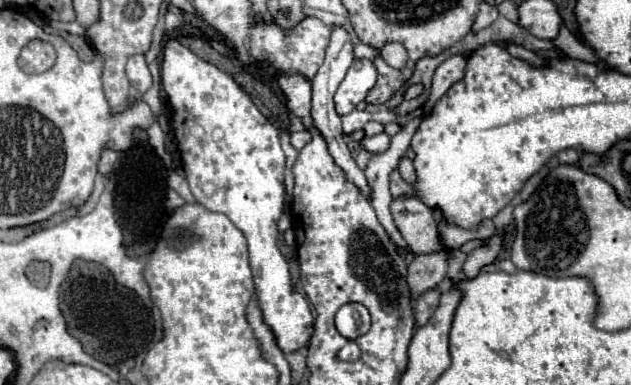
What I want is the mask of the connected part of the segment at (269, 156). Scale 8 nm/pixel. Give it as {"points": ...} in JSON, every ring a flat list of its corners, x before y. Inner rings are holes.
{"points":[[177,41,165,43,161,79,169,105,175,111,171,113,171,127,179,143,183,171,193,197,209,211,227,215,245,235,259,305,279,347,285,353,307,347,313,335,311,305,307,297,293,287,289,263,277,247,277,221,283,213,285,199,285,155,277,129,231,75,197,59,195,53],[207,183,215,187,211,195,203,191]]}

